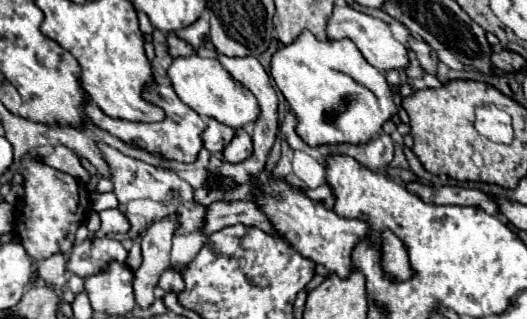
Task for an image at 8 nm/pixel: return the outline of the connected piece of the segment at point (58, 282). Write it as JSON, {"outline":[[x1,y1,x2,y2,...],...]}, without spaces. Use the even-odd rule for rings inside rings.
{"outline":[[64,254,50,256,48,260,36,260,36,276,44,284,56,290,62,290,66,286,66,278,64,278,66,264,68,264,68,258]]}

